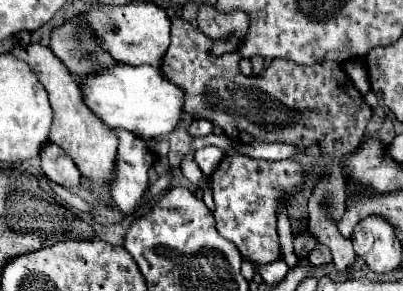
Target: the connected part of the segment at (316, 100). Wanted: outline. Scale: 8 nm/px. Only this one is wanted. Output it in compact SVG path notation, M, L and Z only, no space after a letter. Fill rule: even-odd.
M175 16L171 20L171 46L161 64L163 76L185 88L185 112L195 118L211 120L237 144L281 142L299 150L319 146L319 164L325 164L330 173L316 181L308 199L308 232L317 238L319 244L325 244L331 250L333 264L339 274L349 272L355 262L355 252L351 248L351 240L341 236L337 228L337 222L346 210L343 158L357 146L357 118L361 118L361 112L373 110L337 62L299 66L295 62L275 58L265 74L243 76L237 52L213 56L211 46L213 42L197 26ZM215 78L243 88L209 88ZM322 202L332 203L332 206L323 208Z

